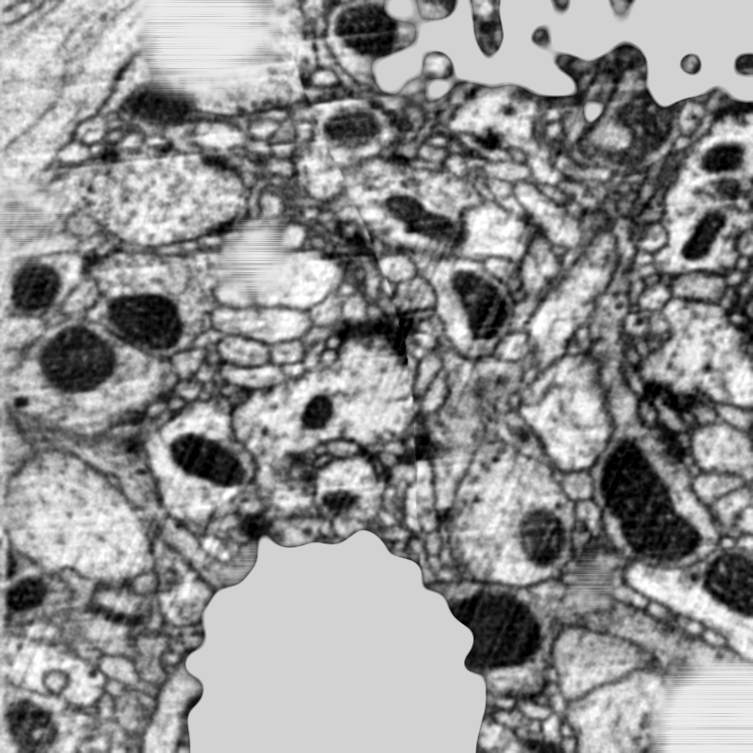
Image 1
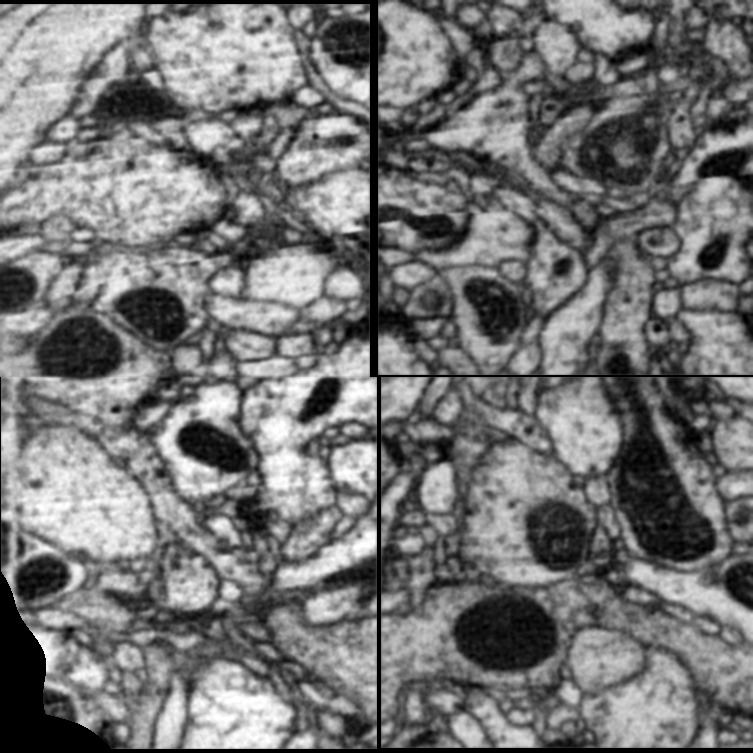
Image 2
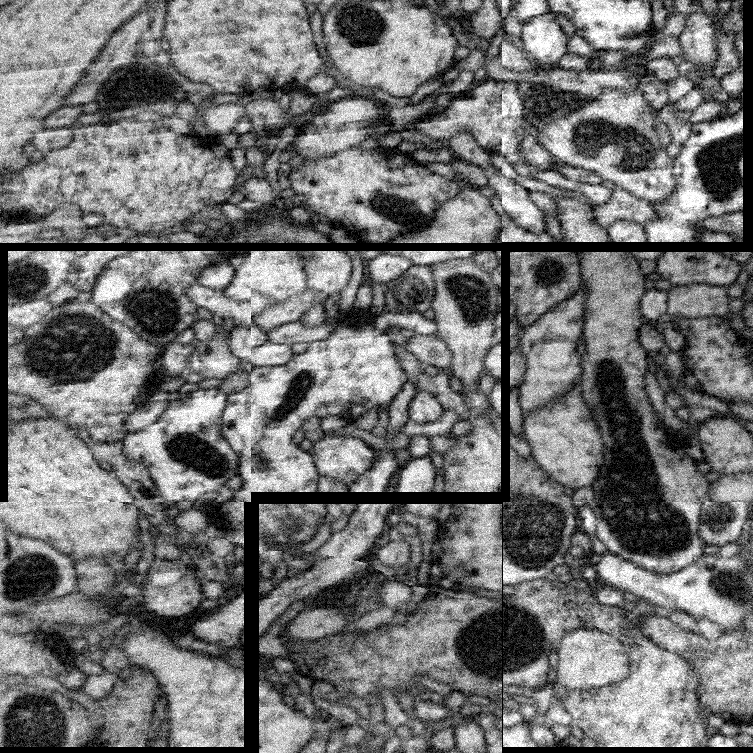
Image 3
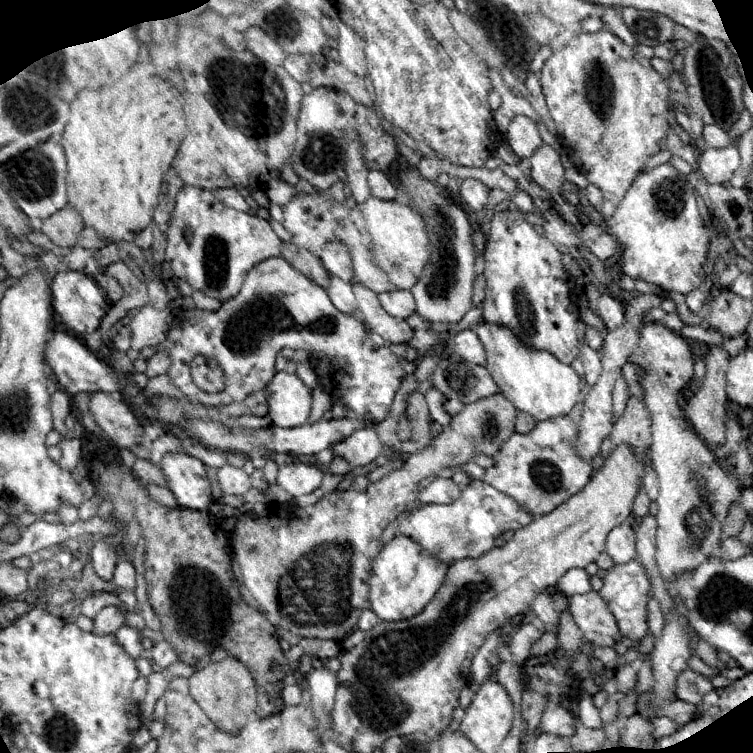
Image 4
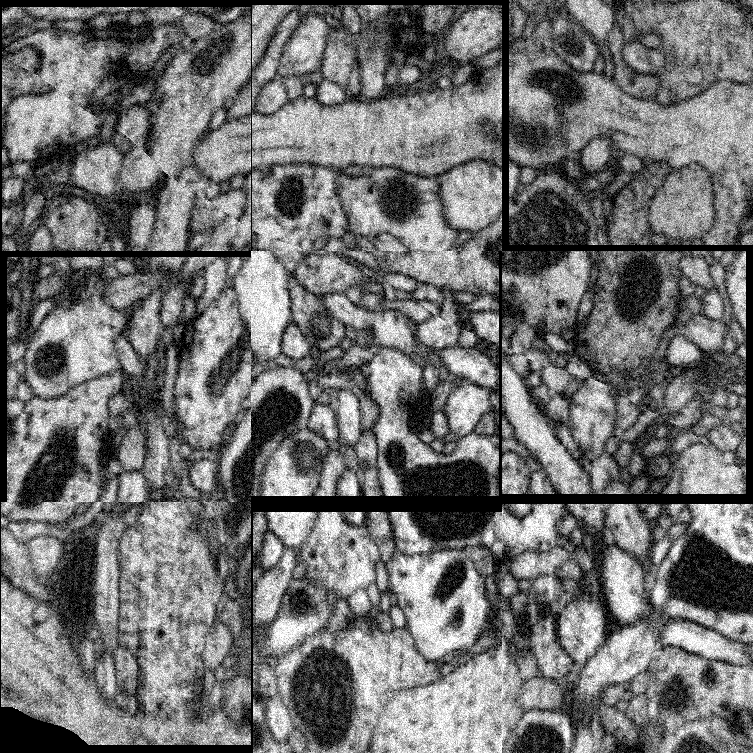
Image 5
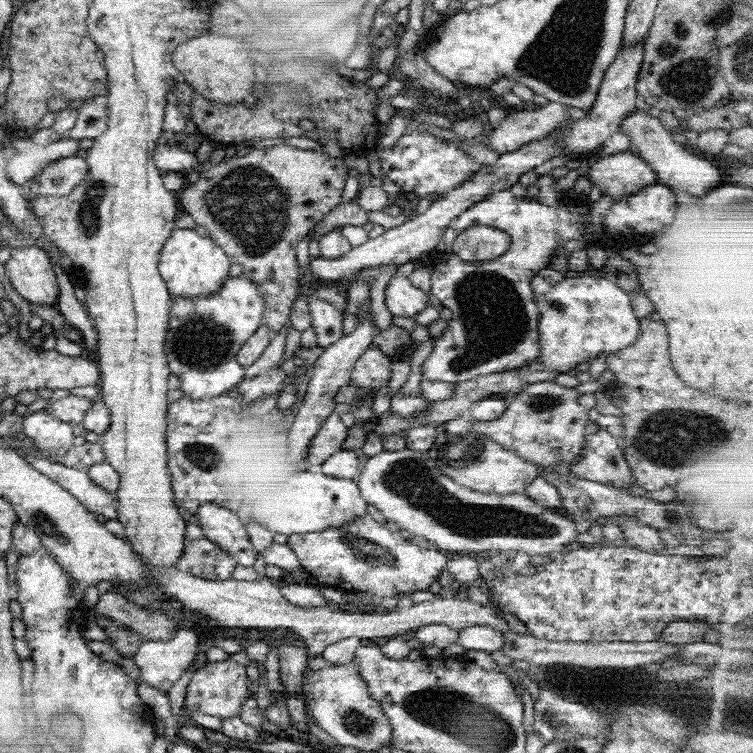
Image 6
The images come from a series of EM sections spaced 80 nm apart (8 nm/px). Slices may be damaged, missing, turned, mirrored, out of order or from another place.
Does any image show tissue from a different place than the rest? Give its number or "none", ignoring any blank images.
none

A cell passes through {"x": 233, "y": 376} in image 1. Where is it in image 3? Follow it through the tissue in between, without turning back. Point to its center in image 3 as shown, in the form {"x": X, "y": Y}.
{"x": 272, "y": 355}

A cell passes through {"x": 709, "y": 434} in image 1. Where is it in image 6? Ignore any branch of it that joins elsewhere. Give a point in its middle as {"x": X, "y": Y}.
{"x": 28, "y": 270}

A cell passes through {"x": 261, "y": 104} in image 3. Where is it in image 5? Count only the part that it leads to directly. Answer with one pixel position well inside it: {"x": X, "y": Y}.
{"x": 132, "y": 452}

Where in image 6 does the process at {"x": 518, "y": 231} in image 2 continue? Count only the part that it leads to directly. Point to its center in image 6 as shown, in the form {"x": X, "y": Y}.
{"x": 305, "y": 501}

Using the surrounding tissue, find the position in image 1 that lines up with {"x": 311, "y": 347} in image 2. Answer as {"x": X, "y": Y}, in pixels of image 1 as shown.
{"x": 308, "y": 355}

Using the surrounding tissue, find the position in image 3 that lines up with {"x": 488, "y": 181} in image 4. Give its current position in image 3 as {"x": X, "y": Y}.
{"x": 253, "y": 172}

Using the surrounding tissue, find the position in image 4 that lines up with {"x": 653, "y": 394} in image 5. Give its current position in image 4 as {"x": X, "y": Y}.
{"x": 122, "y": 527}

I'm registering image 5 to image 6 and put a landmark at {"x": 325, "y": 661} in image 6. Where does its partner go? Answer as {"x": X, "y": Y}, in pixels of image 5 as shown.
{"x": 110, "y": 333}

